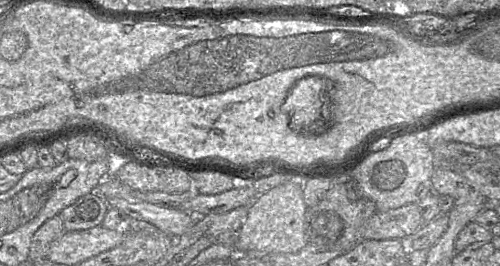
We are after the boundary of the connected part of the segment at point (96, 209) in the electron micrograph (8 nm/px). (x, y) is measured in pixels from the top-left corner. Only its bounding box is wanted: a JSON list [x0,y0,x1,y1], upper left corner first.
[59,193,107,231]

